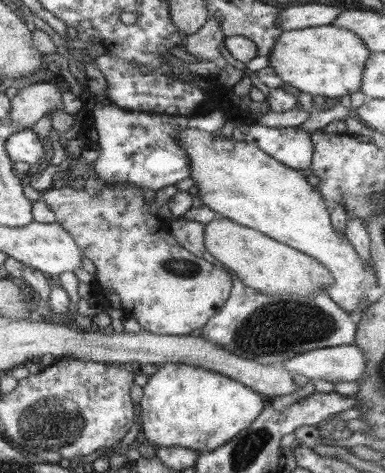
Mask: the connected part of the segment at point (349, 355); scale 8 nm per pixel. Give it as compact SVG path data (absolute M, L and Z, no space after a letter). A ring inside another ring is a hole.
M356 344L338 347L323 347L285 359L281 364L291 375L305 375L309 379L324 379L332 383L337 381L356 382L365 370L367 359Z

